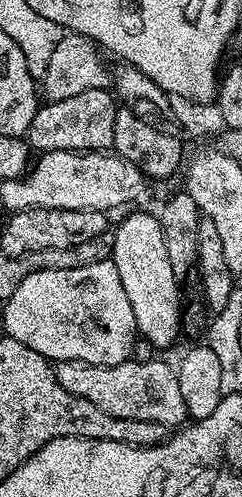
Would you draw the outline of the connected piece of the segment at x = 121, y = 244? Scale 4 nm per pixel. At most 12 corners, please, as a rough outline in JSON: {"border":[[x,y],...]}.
{"border":[[133,212],[113,232],[137,335],[169,348],[181,288],[161,221]]}

